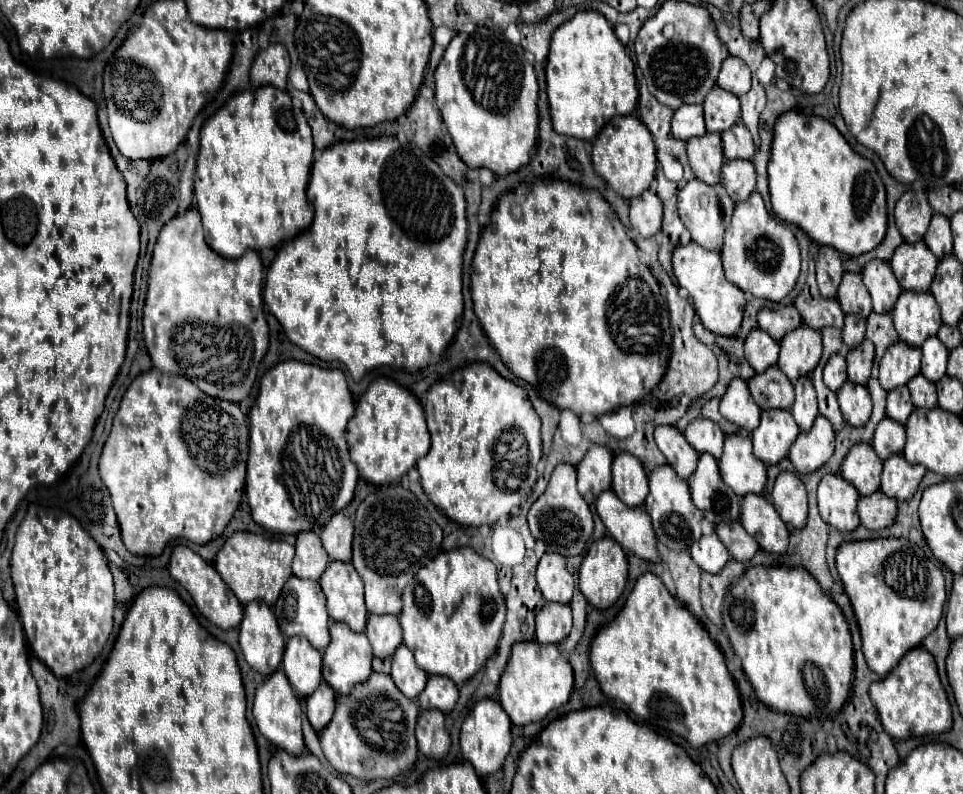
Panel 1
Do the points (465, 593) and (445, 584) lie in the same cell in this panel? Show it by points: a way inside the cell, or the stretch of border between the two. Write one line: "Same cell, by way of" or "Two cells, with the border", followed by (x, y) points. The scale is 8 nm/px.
Same cell, by way of (455, 586)

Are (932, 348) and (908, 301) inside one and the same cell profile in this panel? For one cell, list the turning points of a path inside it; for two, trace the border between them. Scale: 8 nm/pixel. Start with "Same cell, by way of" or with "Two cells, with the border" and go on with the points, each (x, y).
Two cells, with the border (921, 348), (923, 346), (923, 343), (929, 337), (937, 336)

